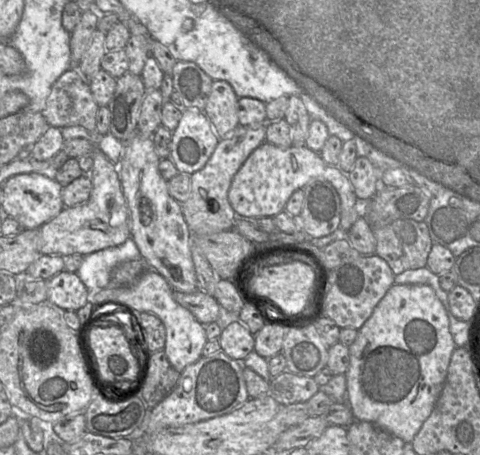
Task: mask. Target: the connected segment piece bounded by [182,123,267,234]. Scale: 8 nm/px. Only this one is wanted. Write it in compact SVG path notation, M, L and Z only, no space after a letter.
M267 123L238 125L218 142L206 165L191 174L190 196L182 203L182 212L193 234L213 234L233 228L238 216L228 199L229 188L233 177L249 155L266 141L266 128Z

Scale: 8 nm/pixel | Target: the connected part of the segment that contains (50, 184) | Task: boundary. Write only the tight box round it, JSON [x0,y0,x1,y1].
[1,173,63,229]

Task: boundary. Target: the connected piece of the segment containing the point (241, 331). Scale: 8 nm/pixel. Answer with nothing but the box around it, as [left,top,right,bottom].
[218,320,255,361]

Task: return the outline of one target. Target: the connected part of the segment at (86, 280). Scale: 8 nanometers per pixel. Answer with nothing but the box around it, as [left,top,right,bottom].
[76,237,140,291]

